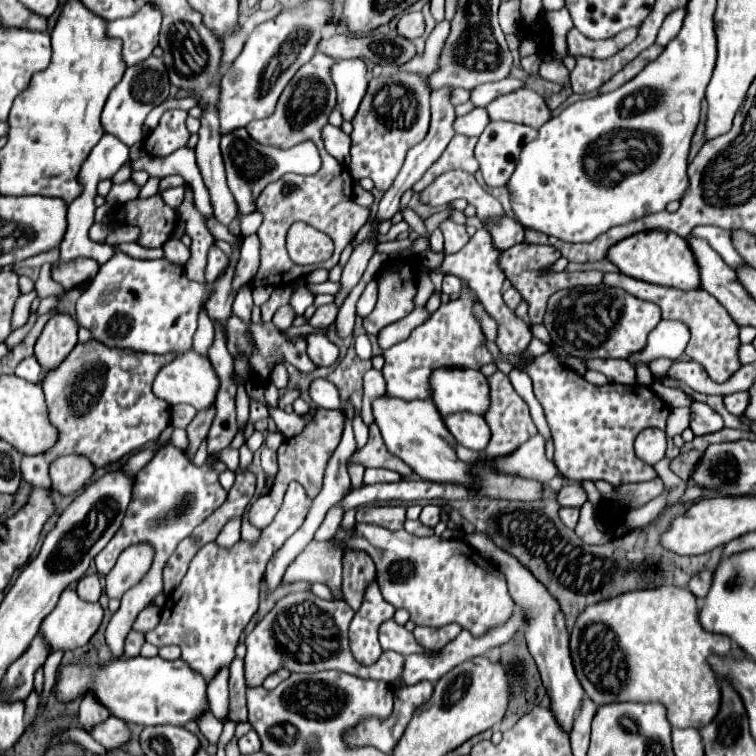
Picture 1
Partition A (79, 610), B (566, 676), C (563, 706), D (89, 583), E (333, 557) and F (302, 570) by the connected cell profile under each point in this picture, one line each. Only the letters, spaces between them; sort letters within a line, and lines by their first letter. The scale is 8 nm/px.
A
B C
D
E F

